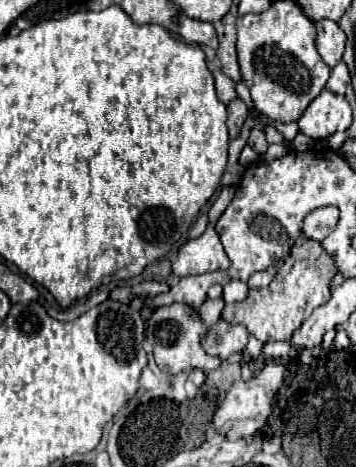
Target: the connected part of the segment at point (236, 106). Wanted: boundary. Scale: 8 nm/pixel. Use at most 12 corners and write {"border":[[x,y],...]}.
{"border":[[241,99],[227,105],[227,127],[237,139],[247,119],[247,107]]}

